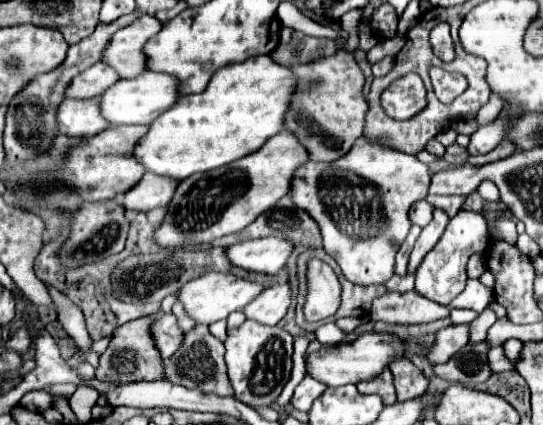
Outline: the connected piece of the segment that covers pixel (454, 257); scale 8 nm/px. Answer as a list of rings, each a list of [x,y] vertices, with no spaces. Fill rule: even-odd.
[[[459,211],[455,217],[449,220],[443,237],[435,245],[435,249],[425,257],[425,261],[419,265],[415,273],[415,291],[423,297],[429,297],[431,301],[439,305],[449,305],[465,287],[467,273],[465,265],[467,259],[473,253],[481,253],[489,243],[489,231],[487,221],[483,215],[473,211]]]

